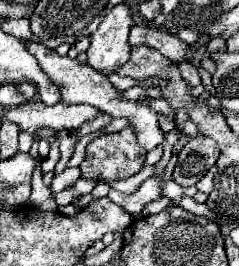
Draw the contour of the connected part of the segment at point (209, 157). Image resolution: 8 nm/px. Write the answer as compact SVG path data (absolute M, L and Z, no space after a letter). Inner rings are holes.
M194 137L178 153L178 163L174 167L172 179L182 187L196 185L206 171L216 163L220 149L210 137Z

